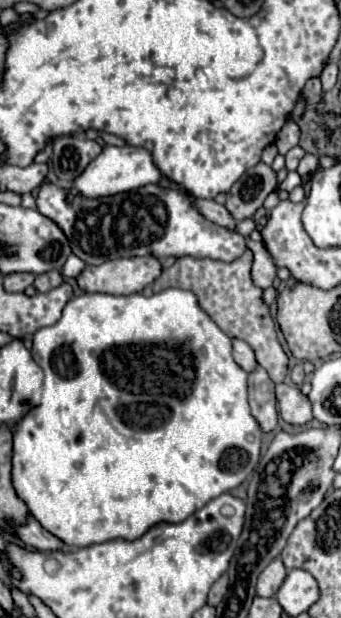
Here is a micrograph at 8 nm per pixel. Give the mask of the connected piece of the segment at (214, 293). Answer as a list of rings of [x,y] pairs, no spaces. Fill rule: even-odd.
[[[245,250],[243,256],[239,256],[233,262],[221,262],[221,260],[209,260],[209,258],[195,260],[195,258],[183,256],[183,258],[177,258],[171,268],[161,272],[161,276],[153,282],[153,292],[161,292],[167,288],[183,288],[193,292],[193,268],[195,268],[195,296],[199,298],[201,308],[227,336],[245,340],[253,348],[257,362],[267,370],[269,378],[275,384],[279,384],[287,376],[289,358],[277,340],[275,322],[271,318],[269,306],[263,302],[263,290],[257,288],[251,280],[251,264],[253,264],[251,250]],[[197,268],[209,268],[205,272],[205,278],[201,278],[201,270],[197,278]]]

